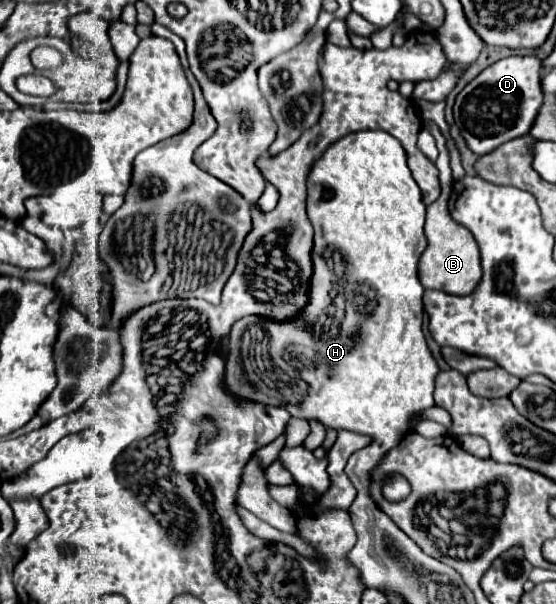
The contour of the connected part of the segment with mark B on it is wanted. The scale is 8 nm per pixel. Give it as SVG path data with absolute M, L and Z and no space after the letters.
M424 121L423 126L428 128L436 140L439 150L439 156L436 160L436 167L439 171L439 180L441 187L440 198L428 206L428 216L426 216L426 250L420 256L418 262L418 276L424 288L434 288L442 290L446 294L470 294L478 280L482 278L482 268L480 268L480 252L476 246L476 240L470 230L464 226L456 224L446 208L446 200L452 193L453 178L449 165L449 153L446 147L446 139L439 128L430 121Z

